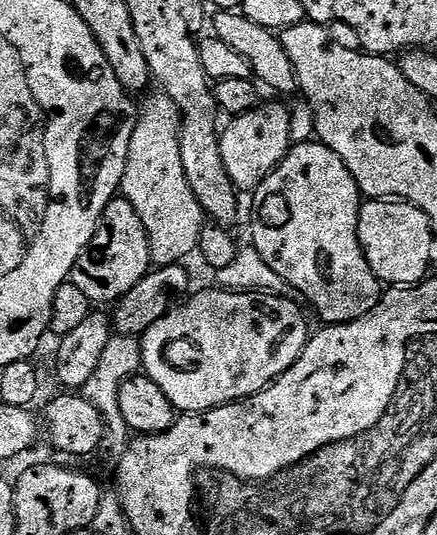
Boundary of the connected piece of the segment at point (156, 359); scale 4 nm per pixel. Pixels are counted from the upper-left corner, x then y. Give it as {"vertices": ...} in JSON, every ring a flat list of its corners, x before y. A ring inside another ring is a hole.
{"vertices":[[221,288,213,289,206,290,198,295,195,293,185,302,179,303,173,310,170,310,169,313,158,320,152,328,146,330,141,339,142,364,145,375,150,377,154,383,160,385,161,390,168,396,169,402,181,413,211,410,212,407,242,401,243,398,249,398,253,394,258,394,259,391,280,377,292,364,296,364,296,360,301,356,302,350,307,342,309,342,312,333,311,327,306,327,306,318,302,315,301,308,293,302,293,297,262,292,225,291]]}

